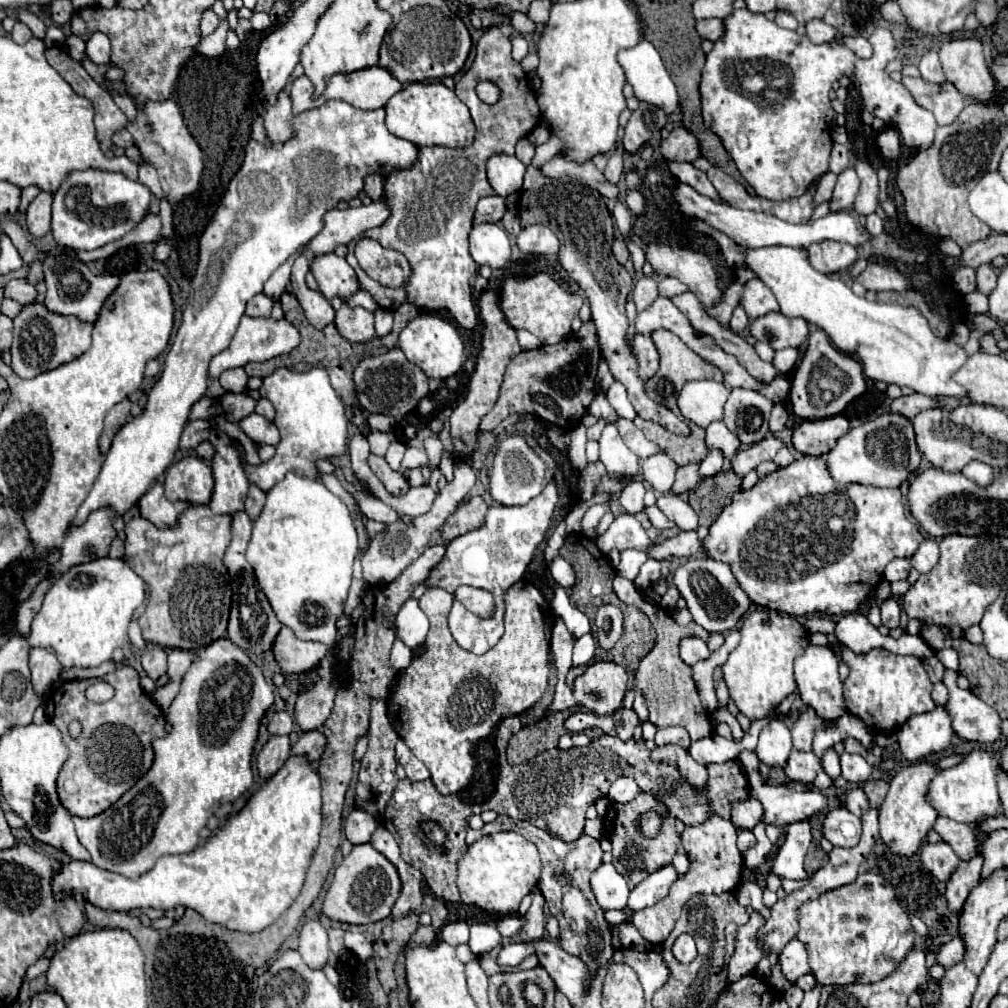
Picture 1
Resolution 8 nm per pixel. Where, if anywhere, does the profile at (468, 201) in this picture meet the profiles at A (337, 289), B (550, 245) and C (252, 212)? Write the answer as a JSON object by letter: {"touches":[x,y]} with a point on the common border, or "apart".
{"A":{"touches":[354,272]},"B":"apart","C":{"touches":[405,167]}}

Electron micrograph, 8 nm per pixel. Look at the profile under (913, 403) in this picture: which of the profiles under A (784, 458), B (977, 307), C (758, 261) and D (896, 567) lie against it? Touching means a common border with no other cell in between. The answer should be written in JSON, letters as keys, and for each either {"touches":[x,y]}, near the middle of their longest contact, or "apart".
{"A":"apart","B":"apart","C":{"touches":[926,395]},"D":"apart"}

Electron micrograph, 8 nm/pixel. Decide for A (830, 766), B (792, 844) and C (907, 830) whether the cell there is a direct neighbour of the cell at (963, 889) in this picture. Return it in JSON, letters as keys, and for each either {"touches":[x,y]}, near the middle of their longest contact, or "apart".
{"A":"apart","B":"apart","C":"apart"}

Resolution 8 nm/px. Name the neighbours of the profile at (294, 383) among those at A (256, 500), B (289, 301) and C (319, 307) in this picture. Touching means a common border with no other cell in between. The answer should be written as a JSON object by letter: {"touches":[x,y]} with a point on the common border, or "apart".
{"A":{"touches":[258,486]},"B":{"touches":[330,383]},"C":"apart"}

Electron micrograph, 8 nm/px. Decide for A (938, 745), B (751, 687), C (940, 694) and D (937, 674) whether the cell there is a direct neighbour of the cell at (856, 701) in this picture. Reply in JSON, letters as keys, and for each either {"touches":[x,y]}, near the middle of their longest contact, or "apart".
{"A":{"touches":[915,715]},"B":"apart","C":{"touches":[931,697]},"D":{"touches":[927,673]}}

